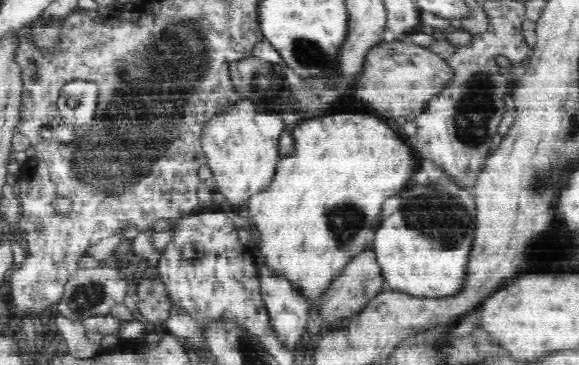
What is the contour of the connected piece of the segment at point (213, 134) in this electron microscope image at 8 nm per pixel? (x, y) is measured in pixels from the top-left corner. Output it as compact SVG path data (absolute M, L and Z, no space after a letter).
M241 100L213 118L204 129L202 144L212 170L213 189L225 197L226 205L245 205L270 187L282 154L280 138L288 127L275 112L260 111L251 101Z

